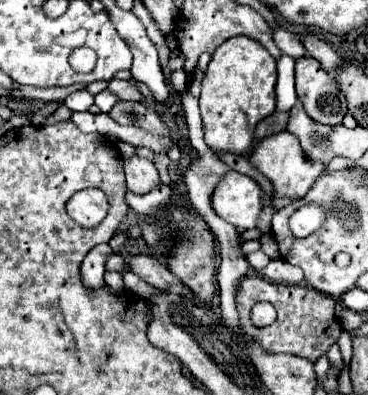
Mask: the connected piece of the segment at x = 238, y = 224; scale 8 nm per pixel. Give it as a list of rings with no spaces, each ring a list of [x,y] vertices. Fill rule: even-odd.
[[[228,171],[214,187],[212,209],[238,231],[254,229],[262,211],[262,189],[248,175]]]

